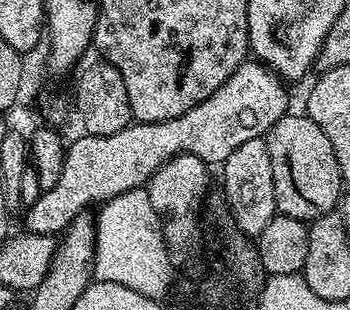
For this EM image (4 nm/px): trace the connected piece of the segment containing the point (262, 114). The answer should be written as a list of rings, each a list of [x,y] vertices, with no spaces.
[[[247,61],[238,66],[236,73],[232,73],[212,97],[200,101],[200,105],[180,117],[159,123],[134,121],[120,129],[120,133],[111,135],[79,134],[79,139],[67,146],[64,170],[56,185],[43,191],[35,204],[25,208],[25,230],[57,236],[93,203],[101,205],[129,190],[145,188],[150,178],[177,155],[195,155],[207,165],[220,165],[232,157],[232,152],[240,149],[244,141],[265,137],[272,125],[288,113],[286,106],[290,99],[286,96],[286,87],[265,63]]]

